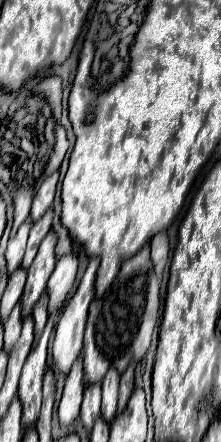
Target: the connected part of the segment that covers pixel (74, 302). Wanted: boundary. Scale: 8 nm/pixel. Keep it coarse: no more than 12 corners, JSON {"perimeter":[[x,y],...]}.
{"perimeter":[[98,256],[64,308],[52,342],[62,374],[82,350],[88,306],[94,298]]}

